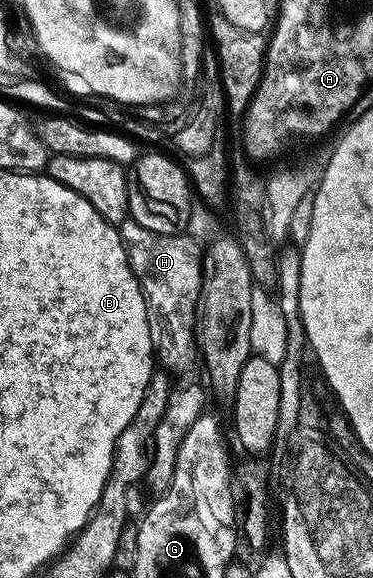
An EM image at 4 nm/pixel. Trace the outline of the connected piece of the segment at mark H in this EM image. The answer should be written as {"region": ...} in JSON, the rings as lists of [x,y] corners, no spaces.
{"region":[[[130,217],[118,224],[118,228],[127,246],[131,272],[137,277],[147,299],[147,320],[151,326],[151,340],[158,366],[168,367],[163,368],[168,372],[186,372],[191,367],[190,363],[197,359],[195,310],[203,280],[200,256],[197,251],[195,255],[190,241],[183,235],[153,233]]]}

